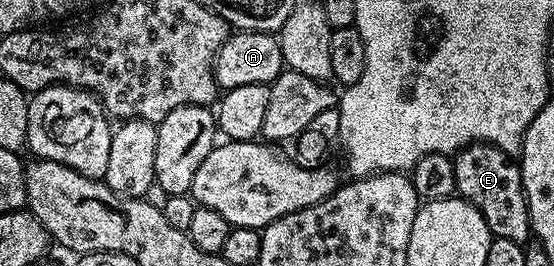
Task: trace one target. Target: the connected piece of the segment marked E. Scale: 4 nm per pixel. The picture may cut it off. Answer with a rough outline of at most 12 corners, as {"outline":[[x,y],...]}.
{"outline":[[490,143],[456,152],[456,194],[493,237],[530,242],[521,169]]}

